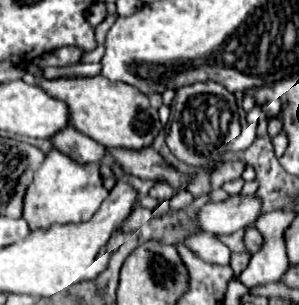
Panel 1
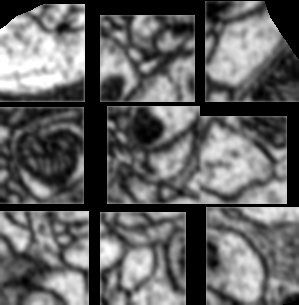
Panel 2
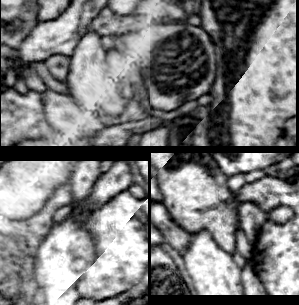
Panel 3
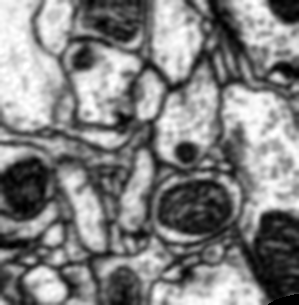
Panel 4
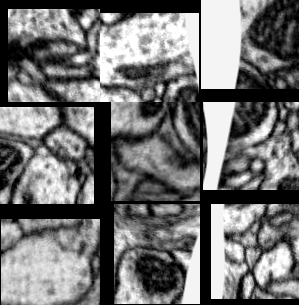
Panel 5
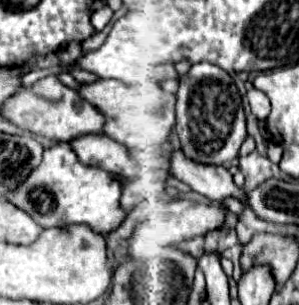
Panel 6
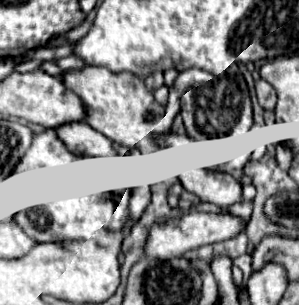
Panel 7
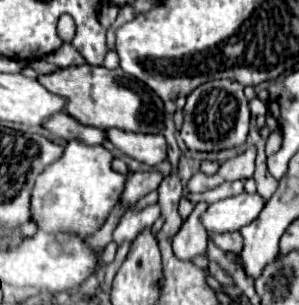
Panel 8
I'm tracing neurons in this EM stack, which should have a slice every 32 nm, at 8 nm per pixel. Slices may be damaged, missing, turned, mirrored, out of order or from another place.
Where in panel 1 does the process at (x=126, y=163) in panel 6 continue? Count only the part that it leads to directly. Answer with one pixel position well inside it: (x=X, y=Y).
(x=74, y=144)

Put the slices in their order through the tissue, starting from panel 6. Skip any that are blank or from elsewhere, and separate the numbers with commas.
6, 7, 4, 5, 1, 2, 3, 8

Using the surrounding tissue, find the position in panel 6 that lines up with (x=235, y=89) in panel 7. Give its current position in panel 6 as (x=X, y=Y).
(x=229, y=99)

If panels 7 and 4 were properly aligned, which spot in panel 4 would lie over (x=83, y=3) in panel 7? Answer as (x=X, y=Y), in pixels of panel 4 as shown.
(x=276, y=71)

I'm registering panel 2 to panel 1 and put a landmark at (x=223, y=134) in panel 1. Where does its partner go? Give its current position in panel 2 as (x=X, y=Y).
(x=39, y=174)

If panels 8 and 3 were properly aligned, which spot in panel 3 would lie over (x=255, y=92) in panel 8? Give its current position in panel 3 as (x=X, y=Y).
(x=192, y=12)

